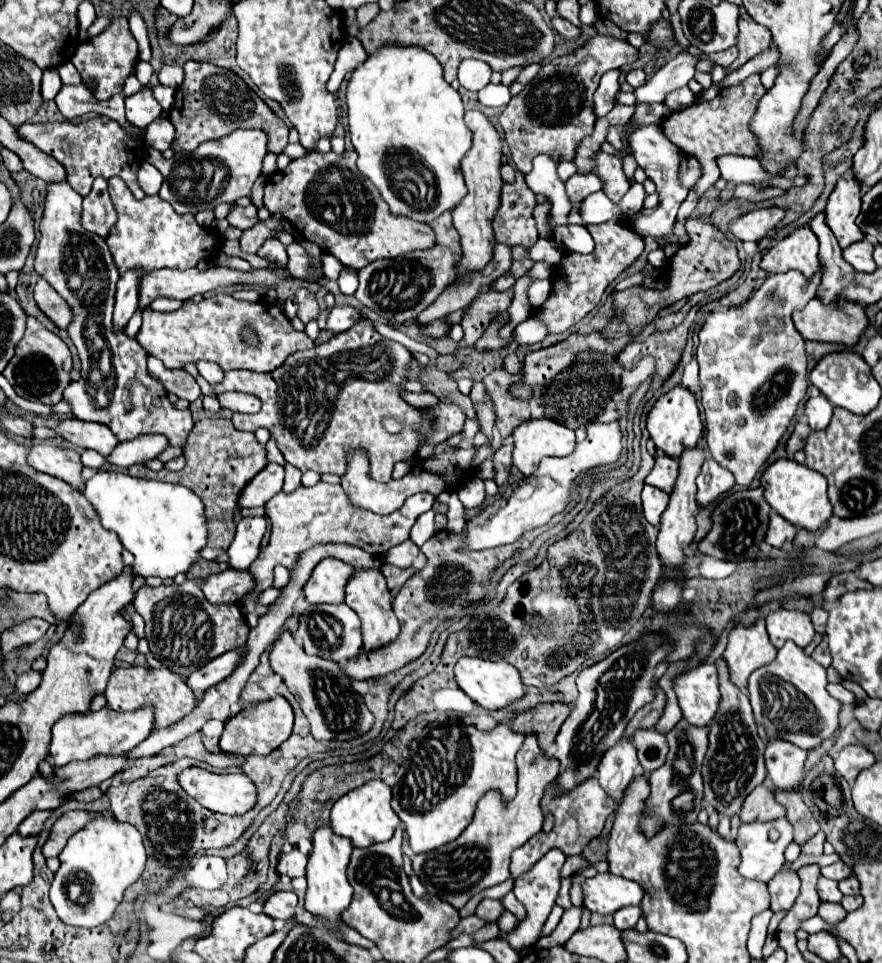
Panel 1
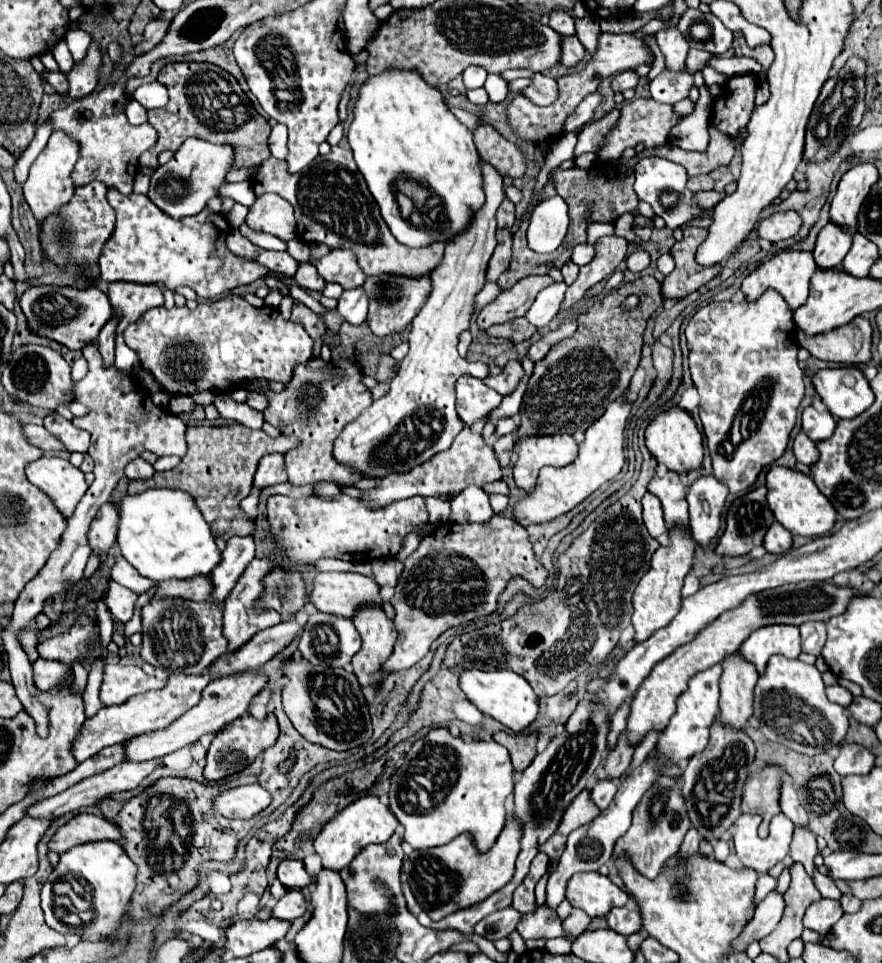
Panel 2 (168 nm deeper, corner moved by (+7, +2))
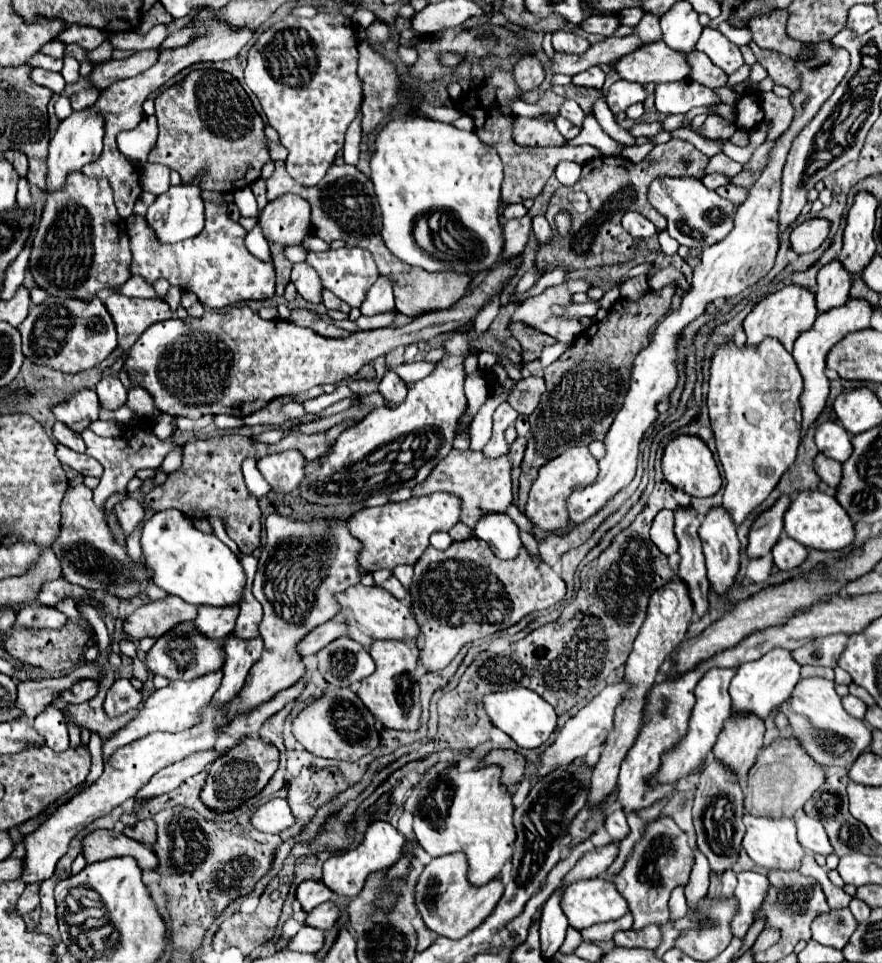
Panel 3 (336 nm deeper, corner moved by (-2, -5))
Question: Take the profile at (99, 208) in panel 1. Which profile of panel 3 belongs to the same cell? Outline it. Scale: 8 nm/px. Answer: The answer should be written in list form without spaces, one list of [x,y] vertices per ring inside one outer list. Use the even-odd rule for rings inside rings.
[[[75,173],[61,193],[47,195],[41,225],[37,225],[29,259],[35,283],[55,297],[91,299],[103,289],[113,289],[129,279],[127,225],[113,203],[107,181]]]

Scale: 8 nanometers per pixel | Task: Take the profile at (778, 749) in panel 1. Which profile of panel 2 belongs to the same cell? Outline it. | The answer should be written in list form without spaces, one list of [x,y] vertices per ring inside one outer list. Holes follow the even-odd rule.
[[[784,776],[782,790],[780,790],[780,808],[782,812],[800,828],[808,828],[808,812],[800,806],[796,790],[790,782],[790,776]]]

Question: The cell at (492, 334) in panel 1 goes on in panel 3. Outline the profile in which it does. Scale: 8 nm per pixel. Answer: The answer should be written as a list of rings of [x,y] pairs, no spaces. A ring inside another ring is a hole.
[[[511,323],[509,325],[509,331],[511,335],[521,343],[523,347],[523,361],[533,361],[533,359],[539,359],[541,355],[541,349],[545,345],[553,345],[557,341],[553,341],[553,337],[545,335],[545,333],[539,333],[527,325],[521,325],[521,323]]]

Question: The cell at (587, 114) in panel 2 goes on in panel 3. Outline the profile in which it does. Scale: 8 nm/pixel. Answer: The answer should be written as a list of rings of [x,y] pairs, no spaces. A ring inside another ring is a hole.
[[[557,117],[557,121],[555,121],[555,125],[557,125],[557,129],[559,129],[559,133],[565,137],[565,139],[573,139],[573,137],[577,137],[579,135],[579,127],[577,125],[573,125],[569,119],[563,119],[563,117]]]

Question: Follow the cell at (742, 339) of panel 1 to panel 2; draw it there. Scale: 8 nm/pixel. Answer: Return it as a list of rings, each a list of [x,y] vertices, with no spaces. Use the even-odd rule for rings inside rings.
[[[766,290],[756,302],[712,302],[700,308],[686,326],[690,372],[700,394],[700,420],[704,426],[714,476],[732,492],[748,490],[764,466],[778,460],[796,426],[798,406],[804,398],[804,372],[798,364],[798,338],[792,312],[776,290]]]

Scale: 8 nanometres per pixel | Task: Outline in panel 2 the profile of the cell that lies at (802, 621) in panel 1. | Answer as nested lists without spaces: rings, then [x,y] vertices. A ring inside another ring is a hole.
[[[786,624],[764,626],[750,634],[750,638],[740,646],[738,654],[746,662],[752,662],[758,674],[764,674],[772,654],[782,654],[784,658],[800,656],[800,630]]]

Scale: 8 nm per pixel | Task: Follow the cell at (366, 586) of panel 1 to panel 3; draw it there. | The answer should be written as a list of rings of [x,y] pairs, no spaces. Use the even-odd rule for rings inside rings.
[[[373,641],[371,649],[369,649],[377,669],[375,673],[371,673],[369,677],[365,677],[361,681],[359,687],[359,697],[361,701],[371,709],[371,713],[385,725],[391,729],[417,729],[419,727],[419,715],[421,715],[421,703],[419,703],[419,685],[417,679],[413,679],[413,671],[417,669],[417,651],[409,649],[403,641]]]

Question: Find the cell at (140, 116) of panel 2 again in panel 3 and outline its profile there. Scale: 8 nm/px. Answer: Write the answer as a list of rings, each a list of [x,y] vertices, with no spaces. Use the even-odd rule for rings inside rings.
[[[145,117],[135,129],[123,131],[117,137],[117,145],[125,157],[135,161],[137,165],[143,165],[147,161],[149,151],[153,149],[157,141],[157,119]]]

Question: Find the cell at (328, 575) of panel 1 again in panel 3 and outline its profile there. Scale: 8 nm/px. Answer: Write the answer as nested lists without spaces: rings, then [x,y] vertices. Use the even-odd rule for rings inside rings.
[[[357,583],[343,593],[337,593],[335,601],[341,607],[341,617],[347,625],[347,635],[365,647],[369,647],[377,639],[403,639],[403,637],[419,639],[421,635],[419,625],[413,613],[409,611],[409,607],[403,605],[399,599],[395,599],[391,593],[387,593],[381,587],[375,587],[375,585],[365,587]]]

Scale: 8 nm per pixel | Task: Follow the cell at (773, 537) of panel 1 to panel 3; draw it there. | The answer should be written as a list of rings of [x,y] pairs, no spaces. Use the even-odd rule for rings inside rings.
[[[781,537],[773,547],[773,561],[779,569],[793,569],[801,565],[807,557],[807,547],[793,541],[791,537]]]

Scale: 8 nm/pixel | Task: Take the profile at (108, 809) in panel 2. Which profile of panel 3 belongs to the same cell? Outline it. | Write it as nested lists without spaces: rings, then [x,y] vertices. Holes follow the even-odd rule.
[[[153,819],[138,821],[134,827],[125,827],[124,834],[132,839],[151,845],[155,841],[155,825]]]

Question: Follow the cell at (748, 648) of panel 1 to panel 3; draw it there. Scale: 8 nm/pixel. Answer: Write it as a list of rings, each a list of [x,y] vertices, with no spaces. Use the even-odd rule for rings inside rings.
[[[733,713],[721,731],[713,753],[725,765],[737,773],[737,779],[743,781],[749,769],[755,765],[757,753],[763,747],[765,725],[763,719],[753,713]]]

